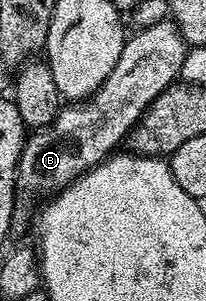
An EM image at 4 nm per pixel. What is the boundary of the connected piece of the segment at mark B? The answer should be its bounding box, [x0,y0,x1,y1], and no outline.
[16,20,190,195]

